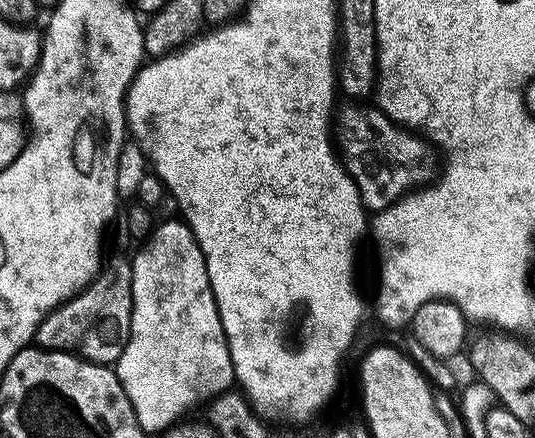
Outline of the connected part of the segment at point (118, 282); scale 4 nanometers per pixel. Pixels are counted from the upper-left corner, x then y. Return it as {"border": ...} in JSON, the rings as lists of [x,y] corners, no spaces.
{"border":[[[115,256],[104,263],[99,269],[99,275],[82,288],[72,300],[60,304],[39,324],[35,332],[34,343],[40,348],[47,348],[51,352],[70,352],[80,360],[89,360],[93,364],[114,365],[121,358],[125,350],[125,342],[129,342],[129,326],[131,325],[131,311],[133,310],[133,270],[128,257]]]}

